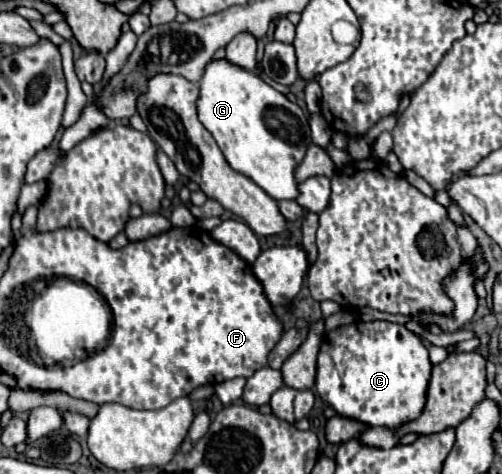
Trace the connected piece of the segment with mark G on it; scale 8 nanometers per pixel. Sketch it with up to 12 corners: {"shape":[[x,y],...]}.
{"shape":[[205,68],[199,120],[273,200],[299,196],[303,110],[255,72]]}

